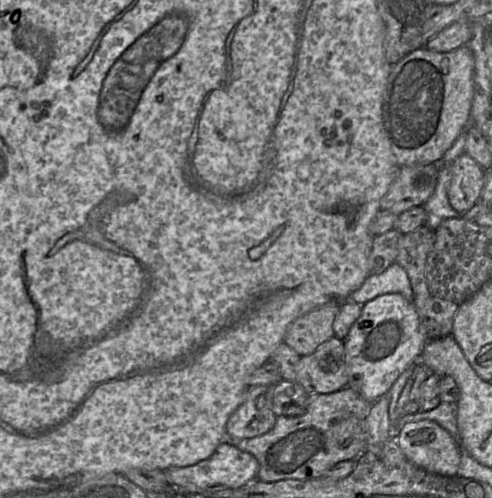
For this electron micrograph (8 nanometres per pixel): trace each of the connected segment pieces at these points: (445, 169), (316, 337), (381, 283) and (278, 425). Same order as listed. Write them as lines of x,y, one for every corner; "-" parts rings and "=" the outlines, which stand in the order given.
463,131
443,157
433,162
438,168
438,181
434,193
423,205
427,214
426,226
436,229
446,218
462,218
464,213
452,208
448,200
448,188
451,180
451,164
465,153
466,131
=
327,302
294,320
287,329
284,342
301,357
310,355
335,336
333,322
339,302
=
397,263
391,264
380,274
369,275
349,298
351,301
363,305
380,295
389,293
399,293
410,302
414,300
407,272
=
348,386
329,394
311,393
306,401
306,410
303,414
277,416
273,429
261,436
239,441
230,441
225,437
224,441
250,453
257,459
260,466
257,479
260,481
276,482
288,479
318,478
324,476
337,463
347,459
357,459
367,451
368,429
366,420
372,404

